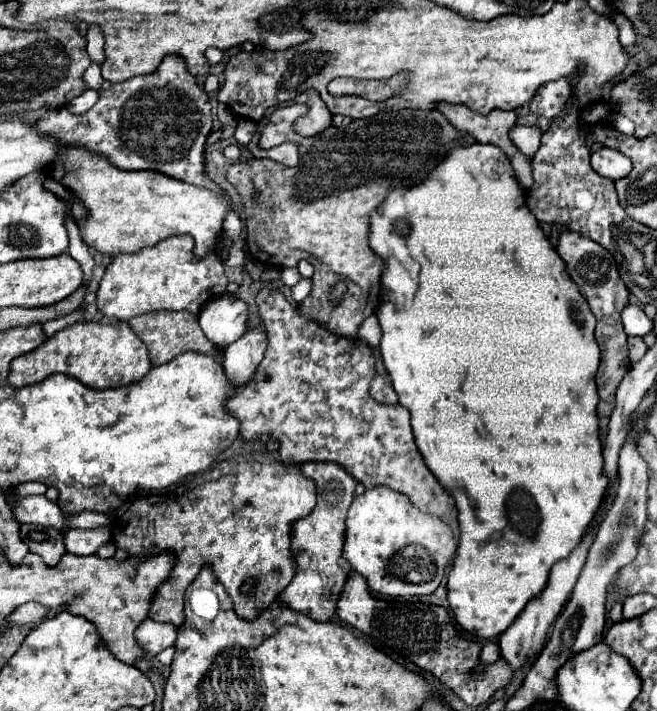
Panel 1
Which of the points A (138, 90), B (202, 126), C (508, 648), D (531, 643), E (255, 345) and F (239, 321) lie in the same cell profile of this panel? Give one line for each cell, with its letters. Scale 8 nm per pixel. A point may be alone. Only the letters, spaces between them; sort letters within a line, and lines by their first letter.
A B
C D
E
F

